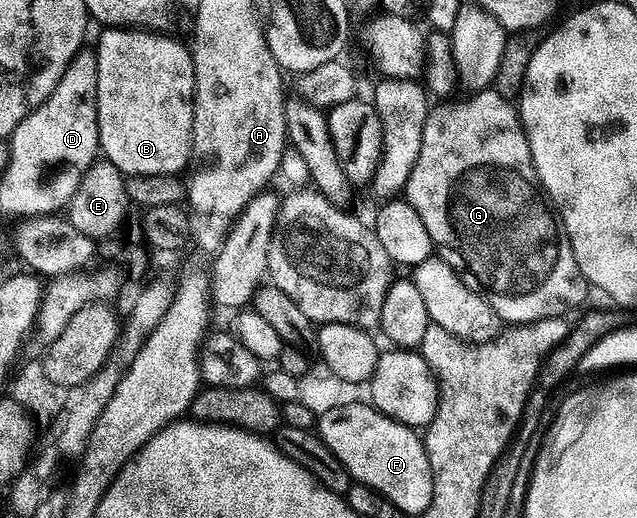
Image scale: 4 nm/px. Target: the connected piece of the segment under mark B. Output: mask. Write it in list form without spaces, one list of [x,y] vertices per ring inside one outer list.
[[[104,27],[99,45],[93,48],[97,58],[97,130],[100,153],[127,176],[182,173],[191,162],[193,142],[193,106],[195,73],[191,49],[174,40],[174,35],[136,28]]]

